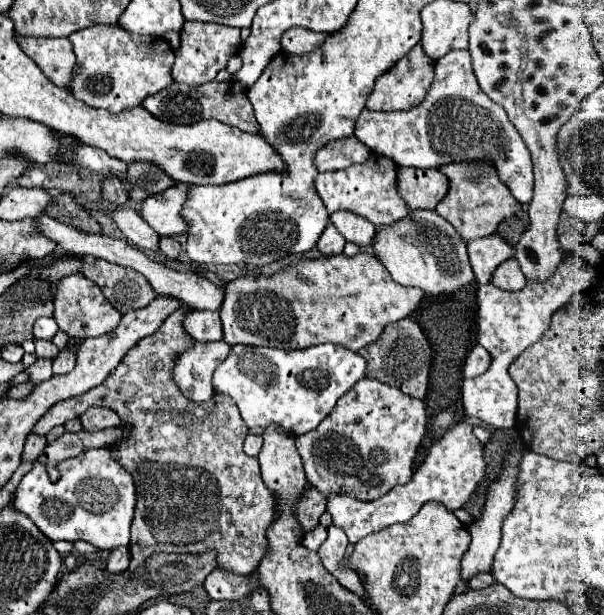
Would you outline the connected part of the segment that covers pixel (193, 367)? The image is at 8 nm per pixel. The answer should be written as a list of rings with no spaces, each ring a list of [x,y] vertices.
[[[225,341],[195,343],[189,351],[181,353],[173,369],[175,381],[181,391],[197,403],[211,399],[213,371],[221,361],[225,361],[225,357],[229,357],[229,353],[231,345]]]

